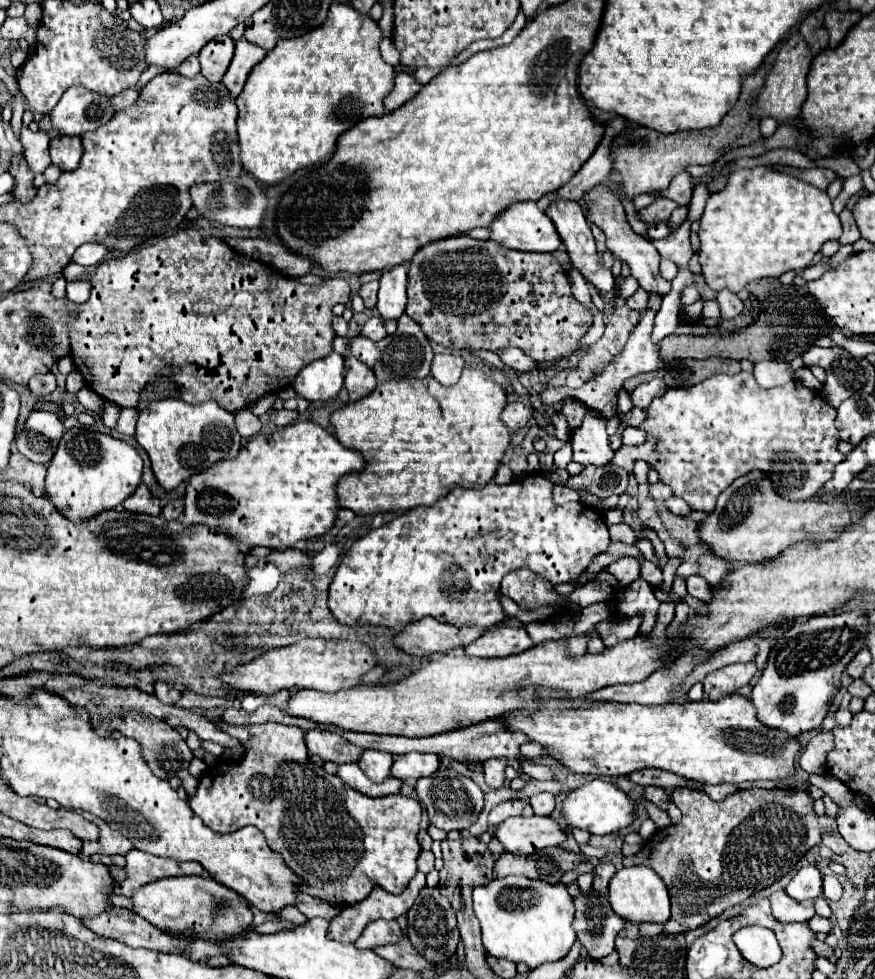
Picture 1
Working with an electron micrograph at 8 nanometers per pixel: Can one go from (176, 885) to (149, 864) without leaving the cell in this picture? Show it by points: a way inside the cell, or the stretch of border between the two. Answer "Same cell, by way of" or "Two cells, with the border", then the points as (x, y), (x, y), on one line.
Two cells, with the border (130, 897), (130, 895), (133, 895), (141, 886), (144, 886), (149, 882), (153, 882), (153, 880), (168, 878), (171, 876), (192, 876), (205, 874)

